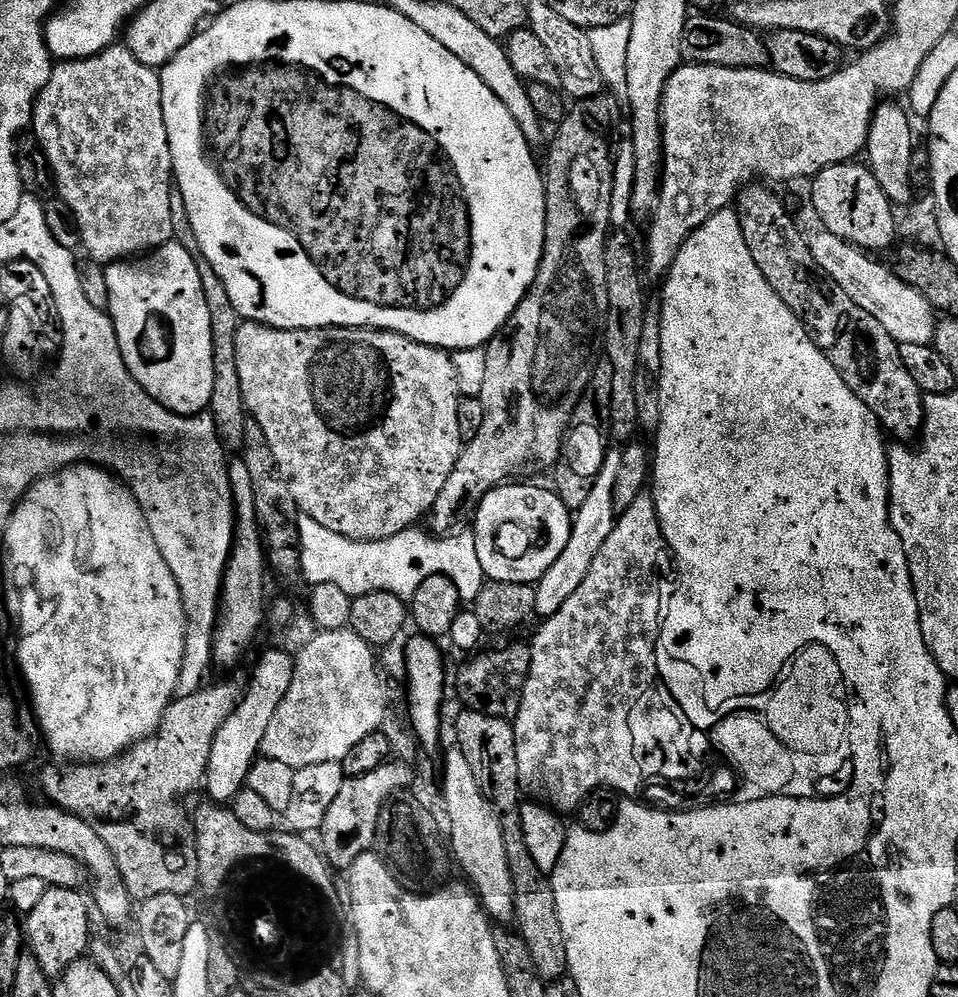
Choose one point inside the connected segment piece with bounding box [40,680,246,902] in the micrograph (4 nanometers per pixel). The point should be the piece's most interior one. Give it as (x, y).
(132, 802)

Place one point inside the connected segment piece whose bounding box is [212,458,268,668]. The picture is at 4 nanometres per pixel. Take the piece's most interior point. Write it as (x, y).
(240, 612)

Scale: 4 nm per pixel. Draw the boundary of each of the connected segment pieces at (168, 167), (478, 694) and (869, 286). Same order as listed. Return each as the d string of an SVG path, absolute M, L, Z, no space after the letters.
M113 46L83 60L65 60L57 63L52 69L52 76L46 82L46 86L40 91L40 97L32 107L31 131L36 131L40 144L44 147L43 155L46 157L47 167L56 175L56 188L59 199L70 206L75 216L77 232L80 234L82 248L89 252L91 259L97 264L105 266L114 264L129 258L139 257L160 248L163 244L173 239L177 217L172 216L172 196L174 200L174 173L172 170L172 150L168 137L167 118L164 116L163 88L160 85L160 72L157 69L146 66L126 46Z
M527 643L512 644L509 648L500 648L497 652L488 652L469 662L460 672L460 696L464 699L463 707L473 712L490 714L494 718L511 721L522 706L522 696L526 690L528 675L532 669L532 650Z
M817 232L816 237L808 240L814 262L818 262L824 273L838 282L838 286L842 286L842 290L846 290L846 294L850 294L850 298L854 298L854 302L858 302L858 306L866 310L866 314L878 318L878 322L886 326L886 334L890 334L890 338L894 338L901 346L922 346L935 341L938 313L925 296L918 294L914 286L898 279L889 265L887 268L886 265L879 264L876 261L879 259L873 258L863 248L855 248L829 232Z

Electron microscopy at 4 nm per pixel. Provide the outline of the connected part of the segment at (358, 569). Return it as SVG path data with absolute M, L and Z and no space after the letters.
M305 519L302 524L301 553L303 579L309 580L312 586L337 584L353 598L371 592L389 592L410 598L418 586L426 582L426 578L448 576L456 581L465 601L475 602L479 599L486 577L482 562L478 562L475 535L471 531L461 531L441 538L431 531L420 530L413 526L402 534L394 534L389 540L351 540L342 534L334 534L334 530L326 530L326 526L318 522Z

